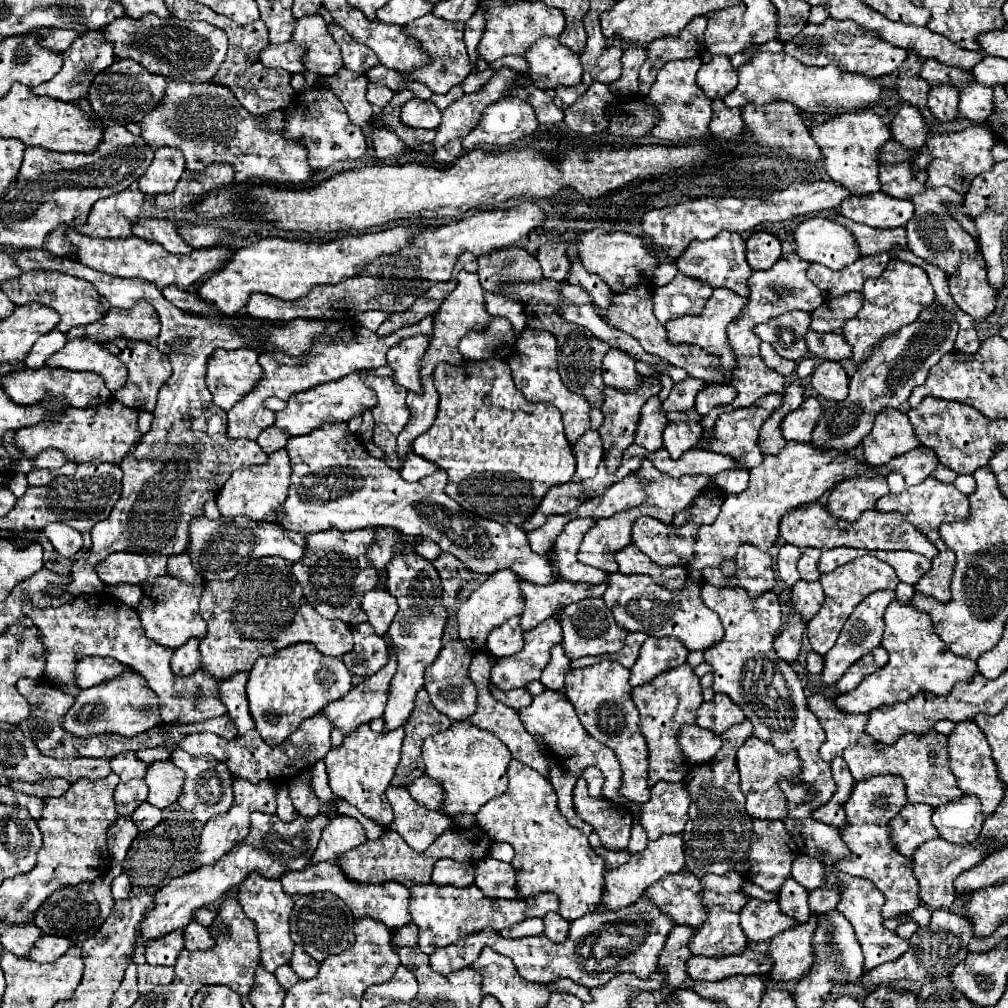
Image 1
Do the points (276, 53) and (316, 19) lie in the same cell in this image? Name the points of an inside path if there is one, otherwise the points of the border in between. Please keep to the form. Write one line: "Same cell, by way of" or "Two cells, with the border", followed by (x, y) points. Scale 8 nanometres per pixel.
Two cells, with the border (291, 39), (294, 42), (297, 42), (298, 44), (303, 44), (308, 47), (308, 51), (305, 57), (305, 67), (307, 71)

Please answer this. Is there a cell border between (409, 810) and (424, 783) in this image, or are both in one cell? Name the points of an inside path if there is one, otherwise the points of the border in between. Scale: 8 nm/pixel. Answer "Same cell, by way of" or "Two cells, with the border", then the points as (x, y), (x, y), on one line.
Two cells, with the border (407, 787), (410, 796), (420, 806), (431, 811), (445, 813)

